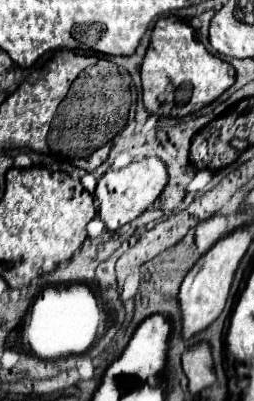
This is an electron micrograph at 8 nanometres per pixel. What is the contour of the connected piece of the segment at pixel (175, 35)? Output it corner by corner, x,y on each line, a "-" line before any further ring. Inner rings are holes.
165,17
153,27
151,45
141,63
141,81
143,103
151,115
185,117
225,93
235,83
235,69
205,49
203,43
195,39
191,25
177,17
-
169,83
173,83
173,91
167,89

